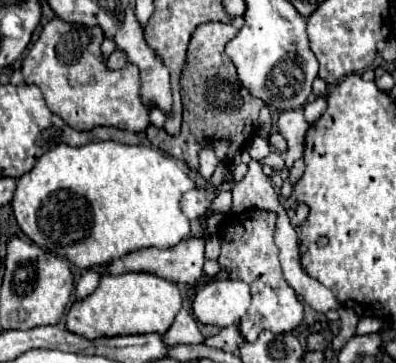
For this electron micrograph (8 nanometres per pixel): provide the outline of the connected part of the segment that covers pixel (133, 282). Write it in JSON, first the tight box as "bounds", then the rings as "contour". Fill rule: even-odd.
{"bounds":[66,273,182,339],"contour":[[[126,273],[126,275],[102,275],[98,289],[88,295],[86,299],[72,303],[68,315],[66,315],[66,329],[82,335],[86,339],[98,339],[98,337],[116,337],[116,335],[140,335],[140,333],[166,333],[170,325],[174,323],[176,313],[182,309],[182,295],[176,283],[162,279],[152,273]]]}

